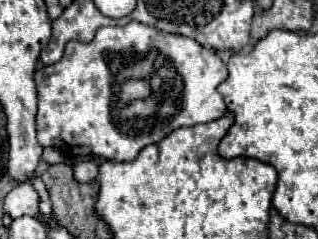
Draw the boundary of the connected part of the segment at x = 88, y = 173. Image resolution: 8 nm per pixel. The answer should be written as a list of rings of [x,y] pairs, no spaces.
[[[85,160],[85,162],[77,162],[71,166],[73,176],[77,182],[95,182],[97,174],[99,174],[99,166],[93,160]]]

